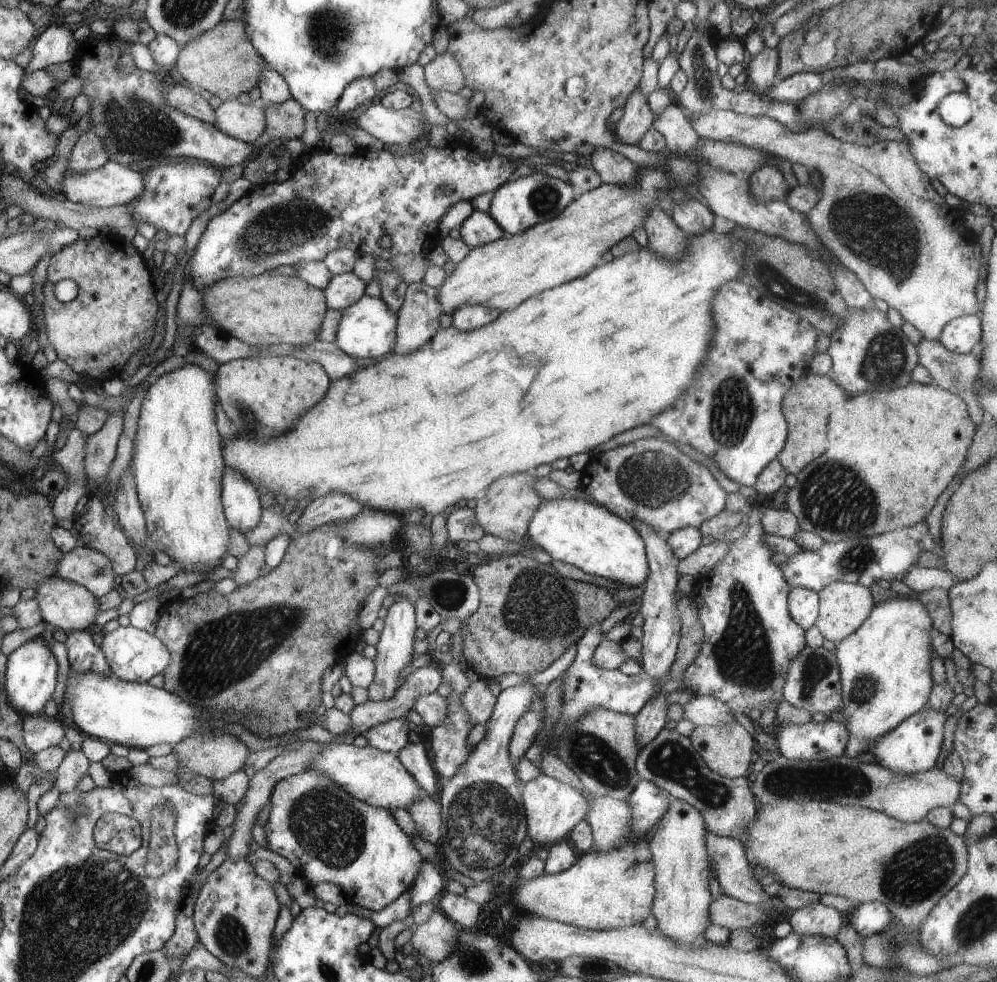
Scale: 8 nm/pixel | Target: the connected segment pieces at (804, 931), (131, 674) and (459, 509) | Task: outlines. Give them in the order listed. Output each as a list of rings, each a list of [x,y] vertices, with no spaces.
[[[822,902],[795,910],[787,916],[786,920],[796,934],[832,938],[835,938],[847,921],[845,916]]]
[[[120,625],[112,632],[103,632],[100,648],[109,660],[113,676],[130,683],[147,683],[152,676],[162,674],[173,660],[172,653],[160,637],[132,625]]]
[[[469,505],[457,506],[447,520],[449,540],[454,543],[460,540],[478,542],[487,532],[478,524],[475,512]]]

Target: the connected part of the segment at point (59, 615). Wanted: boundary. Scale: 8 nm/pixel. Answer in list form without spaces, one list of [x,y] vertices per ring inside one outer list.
[[[56,576],[43,581],[36,594],[35,599],[38,601],[42,618],[51,628],[62,628],[67,634],[97,630],[95,620],[101,610],[98,599],[85,586]]]

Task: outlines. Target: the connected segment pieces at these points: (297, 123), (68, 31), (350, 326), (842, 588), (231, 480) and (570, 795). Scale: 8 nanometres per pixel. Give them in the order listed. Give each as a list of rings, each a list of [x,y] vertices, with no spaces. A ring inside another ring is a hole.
[[[292,98],[282,104],[267,104],[262,108],[266,117],[266,128],[254,142],[255,149],[265,147],[272,140],[300,139],[304,134],[304,115],[302,105]]]
[[[48,25],[42,31],[42,34],[35,40],[33,48],[33,59],[29,62],[29,65],[24,69],[24,75],[22,76],[21,82],[26,80],[26,76],[30,75],[38,69],[45,69],[48,65],[59,66],[62,63],[73,61],[79,43],[75,39],[74,31],[66,25]]]
[[[364,295],[358,302],[344,309],[336,333],[335,343],[338,348],[353,359],[380,358],[393,352],[397,344],[396,315],[383,298]]]
[[[836,581],[819,592],[816,626],[830,642],[842,642],[858,630],[875,605],[869,587]]]
[[[225,469],[221,500],[226,520],[232,529],[248,534],[261,523],[263,508],[253,482],[233,469]]]
[[[544,774],[522,786],[522,798],[526,831],[534,844],[542,847],[564,840],[589,811],[588,801],[578,789]]]

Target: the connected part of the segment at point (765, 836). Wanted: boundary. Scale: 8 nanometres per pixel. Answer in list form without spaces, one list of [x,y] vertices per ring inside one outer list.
[[[790,801],[778,805],[758,805],[753,825],[750,828],[750,838],[743,842],[748,860],[752,865],[758,864],[762,869],[775,877],[776,882],[791,889],[810,891],[816,894],[828,894],[845,896],[856,903],[871,903],[878,901],[885,904],[894,918],[898,919],[904,926],[918,929],[929,912],[938,904],[938,901],[966,874],[967,871],[967,844],[962,836],[957,836],[949,828],[941,829],[926,820],[917,823],[907,823],[896,820],[883,812],[878,812],[866,807],[855,807],[850,805],[839,805],[828,801]]]

